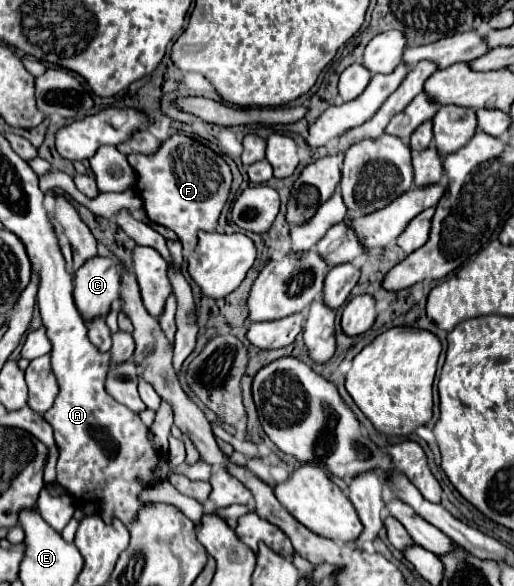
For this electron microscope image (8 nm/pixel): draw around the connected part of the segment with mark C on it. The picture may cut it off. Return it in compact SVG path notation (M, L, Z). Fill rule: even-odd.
M110 256L88 258L80 270L74 274L74 302L82 314L82 318L90 320L94 316L106 316L112 308L112 302L120 296L120 270L118 262Z

